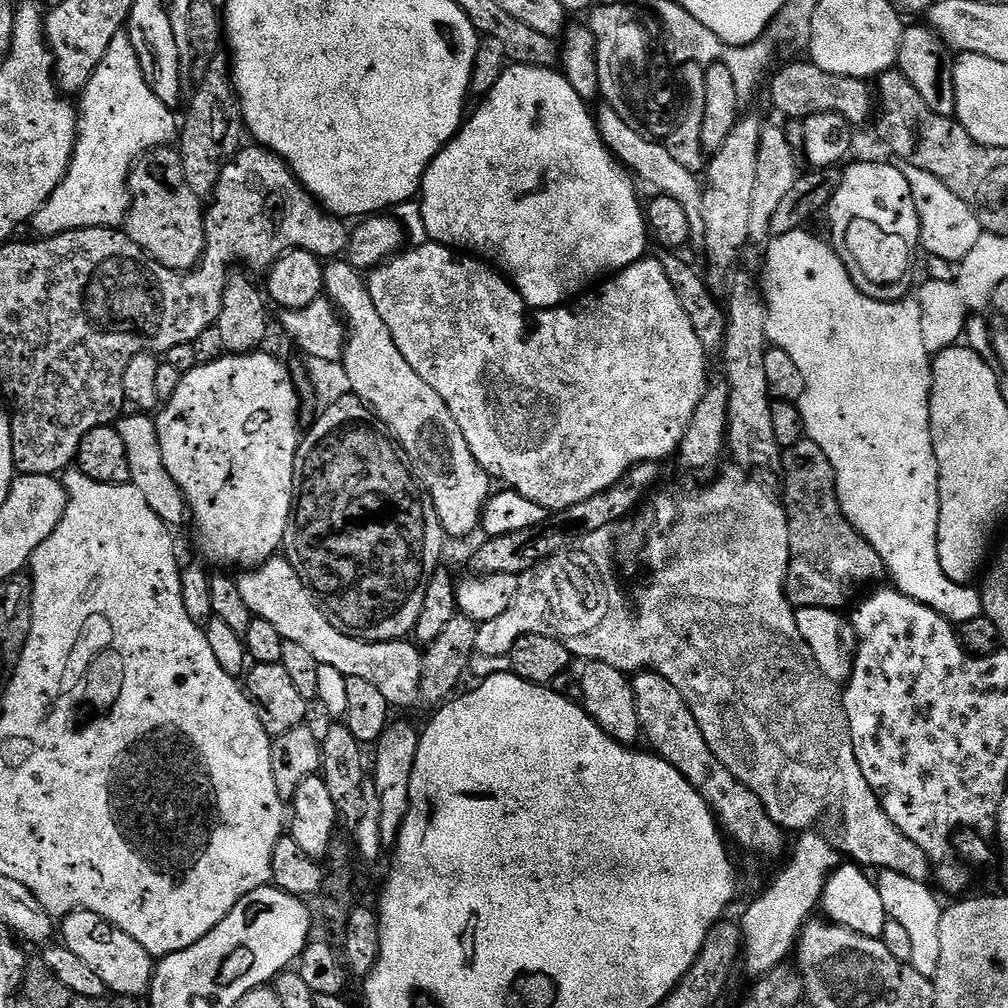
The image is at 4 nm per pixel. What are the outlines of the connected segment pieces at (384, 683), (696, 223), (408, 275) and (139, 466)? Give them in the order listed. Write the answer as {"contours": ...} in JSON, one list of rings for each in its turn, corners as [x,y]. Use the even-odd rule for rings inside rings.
{"contours":[[[[273,558],[267,560],[255,570],[248,570],[243,573],[244,577],[236,580],[238,590],[242,590],[242,599],[246,606],[250,606],[253,617],[257,620],[265,620],[272,623],[278,634],[282,634],[284,640],[298,642],[298,646],[303,646],[325,669],[333,668],[340,672],[341,677],[353,676],[354,678],[365,679],[366,682],[373,683],[381,695],[385,695],[389,707],[404,708],[420,700],[420,657],[421,649],[415,643],[407,639],[391,640],[390,642],[370,642],[369,640],[356,640],[353,636],[347,636],[342,630],[338,630],[328,621],[324,614],[324,609],[312,594],[311,588],[301,582],[294,566],[283,558]]],[[[607,102],[601,103],[600,109],[595,109],[594,119],[602,142],[608,147],[613,157],[619,160],[633,177],[641,176],[646,183],[653,184],[659,195],[674,198],[674,202],[678,202],[682,206],[682,211],[686,213],[692,235],[691,243],[696,246],[703,245],[702,198],[704,197],[704,186],[701,177],[697,173],[685,170],[675,161],[670,150],[663,143],[653,142],[649,137],[630,130],[630,126],[626,126],[626,122],[620,117],[620,112],[610,107]]],[[[435,242],[401,251],[391,260],[371,269],[366,279],[370,298],[374,298],[374,310],[382,314],[382,322],[386,322],[386,330],[390,330],[394,338],[394,346],[398,346],[398,350],[402,350],[402,358],[414,366],[414,374],[418,374],[426,386],[434,386],[434,390],[438,390],[438,398],[450,406],[450,414],[454,414],[454,422],[458,422],[458,430],[462,430],[462,438],[466,438],[466,446],[470,446],[470,454],[474,454],[478,466],[482,466],[493,481],[501,480],[504,483],[501,485],[530,498],[530,502],[538,502],[538,506],[553,513],[578,506],[578,502],[586,502],[586,498],[602,494],[639,464],[648,460],[664,462],[671,452],[673,455],[694,418],[694,410],[698,410],[698,402],[702,402],[710,387],[709,353],[705,352],[702,342],[698,342],[698,334],[694,334],[694,326],[686,310],[682,310],[682,302],[678,302],[678,294],[674,294],[674,286],[670,286],[670,278],[666,278],[666,270],[662,270],[656,258],[639,260],[621,272],[609,275],[599,286],[585,291],[567,306],[539,310],[529,308],[511,283],[483,259],[457,254],[445,244]]],[[[124,414],[115,421],[114,427],[126,446],[126,459],[130,462],[130,482],[142,493],[142,498],[146,498],[146,506],[150,506],[150,510],[154,510],[154,514],[158,514],[164,524],[175,526],[182,523],[184,516],[186,520],[184,496],[162,463],[162,446],[158,446],[155,419],[148,414]]]]}

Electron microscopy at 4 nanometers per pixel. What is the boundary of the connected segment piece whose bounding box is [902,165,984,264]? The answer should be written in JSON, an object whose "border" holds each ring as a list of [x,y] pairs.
{"border":[[[903,167],[904,177],[910,183],[911,196],[920,218],[920,240],[923,251],[946,261],[959,263],[972,251],[978,238],[984,233],[977,216],[966,202],[952,190],[947,189],[934,174],[929,174],[918,167]]]}

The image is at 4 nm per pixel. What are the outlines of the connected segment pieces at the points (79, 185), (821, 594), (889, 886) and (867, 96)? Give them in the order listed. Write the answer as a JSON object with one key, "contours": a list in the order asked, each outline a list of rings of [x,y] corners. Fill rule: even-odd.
{"contours":[[[[127,31],[110,42],[106,58],[94,70],[79,100],[76,148],[68,172],[30,221],[40,238],[79,228],[120,228],[128,219],[128,175],[133,164],[145,152],[171,145],[178,136],[177,113],[154,98],[154,90],[142,78],[142,66],[138,66],[138,54]]],[[[803,439],[783,449],[780,468],[784,472],[782,503],[790,526],[790,562],[786,591],[793,609],[843,609],[852,584],[872,584],[885,579],[886,569],[878,550],[844,517],[836,497],[836,475],[830,458],[818,445]]],[[[882,870],[877,877],[877,888],[882,897],[882,906],[885,915],[901,923],[909,933],[910,943],[913,947],[908,963],[918,974],[933,979],[937,972],[939,955],[938,924],[941,922],[943,912],[942,904],[930,892],[925,881],[908,878],[896,871]]],[[[788,64],[772,78],[772,104],[788,120],[801,122],[814,114],[837,112],[846,122],[859,126],[873,119],[874,92],[868,80],[853,76],[835,76],[822,70],[817,64]]]]}

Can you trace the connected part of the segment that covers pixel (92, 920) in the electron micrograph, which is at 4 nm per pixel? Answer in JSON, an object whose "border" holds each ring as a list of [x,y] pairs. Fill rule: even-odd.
{"border":[[[79,910],[69,911],[63,917],[58,932],[64,935],[63,945],[78,954],[98,978],[102,978],[105,989],[109,993],[117,996],[131,996],[140,998],[147,993],[154,971],[154,957],[150,955],[130,934],[118,930],[108,920],[103,920],[98,914],[93,912],[82,912]]]}

